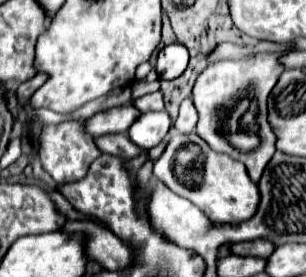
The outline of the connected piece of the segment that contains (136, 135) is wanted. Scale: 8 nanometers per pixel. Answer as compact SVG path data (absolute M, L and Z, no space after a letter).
M149 111L143 113L131 127L129 137L133 143L139 143L143 149L151 149L163 141L163 137L171 129L171 117L167 111Z

